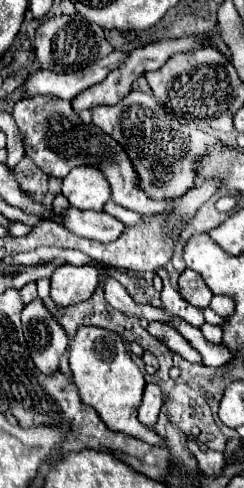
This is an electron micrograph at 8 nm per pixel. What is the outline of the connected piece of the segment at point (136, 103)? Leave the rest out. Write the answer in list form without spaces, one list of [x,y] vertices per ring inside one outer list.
[[[132,90],[130,96],[120,100],[116,106],[96,106],[92,110],[92,122],[122,144],[128,158],[132,158],[130,162],[140,178],[140,188],[152,200],[182,198],[190,188],[194,188],[196,162],[210,146],[226,146],[222,140],[196,126],[180,124],[154,96],[136,90]]]

